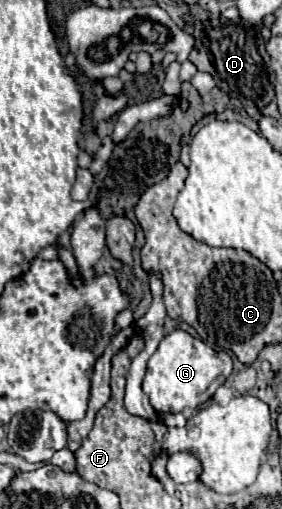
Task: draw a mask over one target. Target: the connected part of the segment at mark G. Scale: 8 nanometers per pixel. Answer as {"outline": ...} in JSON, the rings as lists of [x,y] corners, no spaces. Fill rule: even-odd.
{"outline":[[[174,330],[158,344],[156,352],[148,360],[142,390],[148,396],[156,412],[182,412],[184,408],[198,408],[208,402],[216,388],[232,374],[232,358],[226,352],[216,352],[202,340],[190,336],[184,330]]]}

